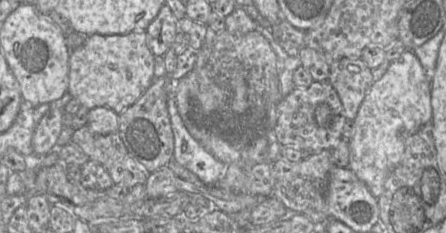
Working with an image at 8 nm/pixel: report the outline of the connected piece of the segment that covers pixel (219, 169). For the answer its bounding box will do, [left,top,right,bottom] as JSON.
[167,92,228,185]

